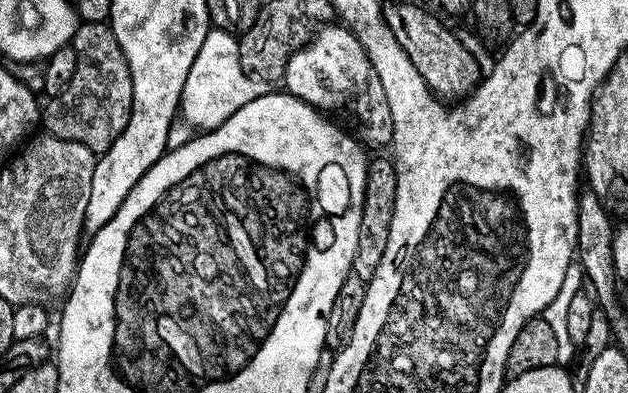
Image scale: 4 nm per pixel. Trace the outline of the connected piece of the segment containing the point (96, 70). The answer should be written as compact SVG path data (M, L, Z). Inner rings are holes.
M79 23L72 47L76 50L76 74L72 74L72 82L68 82L63 92L45 101L41 123L44 128L46 124L49 135L80 142L80 146L88 146L88 150L101 154L120 138L130 121L132 74L109 23Z

